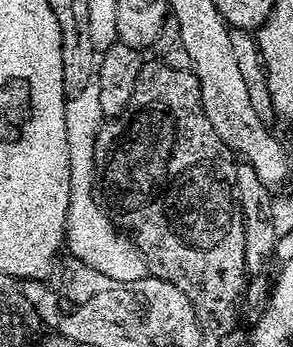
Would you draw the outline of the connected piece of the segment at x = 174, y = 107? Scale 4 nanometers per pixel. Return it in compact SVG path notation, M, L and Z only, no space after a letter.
M159 62L151 63L141 63L138 82L134 82L134 94L130 94L130 102L126 102L126 110L122 110L120 116L111 117L101 127L98 134L94 146L94 158L96 159L94 172L98 177L98 192L102 197L103 207L112 219L113 224L130 237L132 243L142 254L144 265L148 267L149 273L170 282L174 286L178 286L178 290L182 290L182 294L186 294L186 298L190 298L190 302L196 311L196 318L201 326L217 324L220 328L228 328L236 320L236 303L239 302L240 295L244 292L244 276L246 277L244 266L244 216L240 213L240 207L236 204L234 191L237 165L232 164L233 157L229 155L230 149L220 141L214 126L210 126L210 122L206 118L196 75L190 70L174 70L170 66Z

